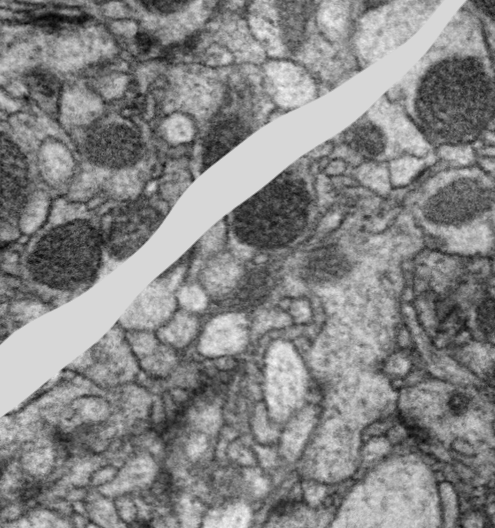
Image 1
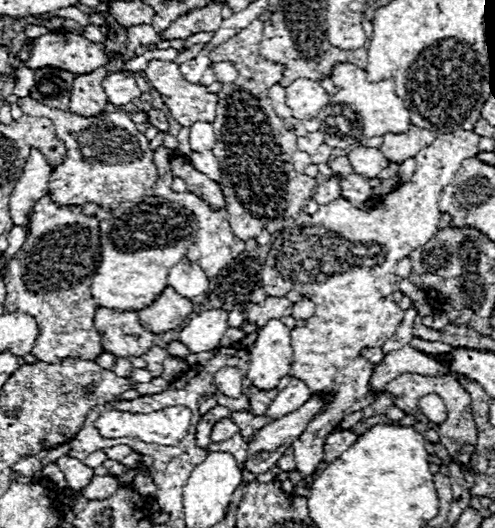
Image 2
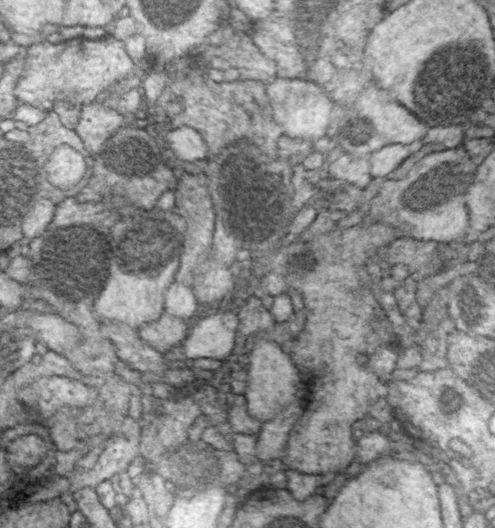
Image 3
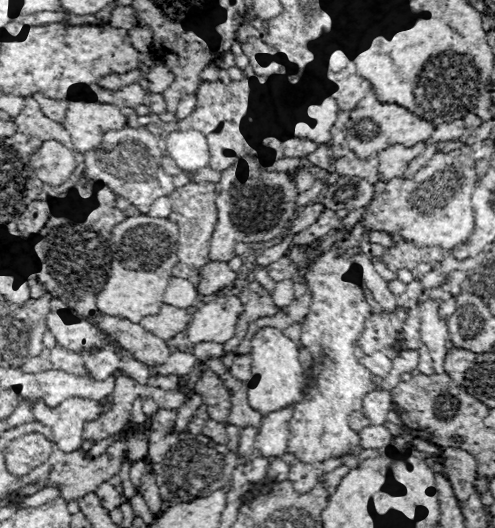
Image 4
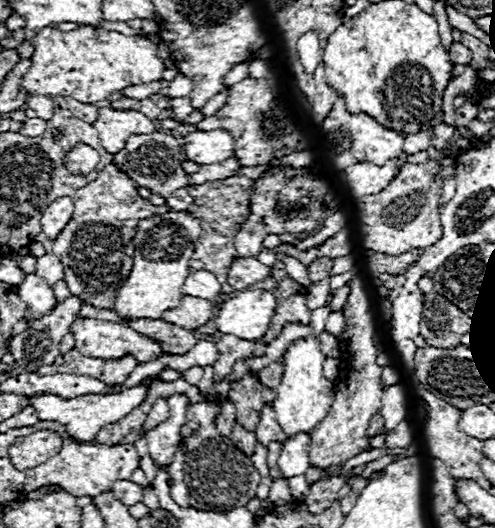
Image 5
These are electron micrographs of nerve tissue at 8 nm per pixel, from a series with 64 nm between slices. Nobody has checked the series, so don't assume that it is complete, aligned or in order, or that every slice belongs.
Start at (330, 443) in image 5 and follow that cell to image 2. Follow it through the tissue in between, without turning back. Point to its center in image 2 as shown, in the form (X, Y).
(353, 289)

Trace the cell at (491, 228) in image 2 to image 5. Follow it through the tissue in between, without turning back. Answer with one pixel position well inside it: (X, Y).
(407, 217)

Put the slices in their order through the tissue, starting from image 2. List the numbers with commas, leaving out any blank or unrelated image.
2, 1, 3, 4, 5

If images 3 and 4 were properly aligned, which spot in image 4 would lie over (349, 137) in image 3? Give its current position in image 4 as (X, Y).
(352, 134)

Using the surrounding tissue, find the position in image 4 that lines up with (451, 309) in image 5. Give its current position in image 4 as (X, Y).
(485, 317)

